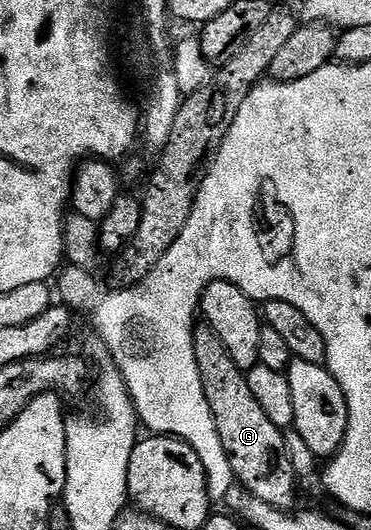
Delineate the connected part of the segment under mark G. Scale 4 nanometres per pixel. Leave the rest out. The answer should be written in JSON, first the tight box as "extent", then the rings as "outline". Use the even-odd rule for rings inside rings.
{"extent":[191,325,298,509],"outline":[[[197,325],[193,329],[193,350],[191,354],[199,365],[199,373],[203,381],[203,393],[207,397],[207,405],[211,405],[211,417],[215,417],[215,429],[219,429],[219,441],[223,441],[223,449],[231,461],[233,478],[238,484],[241,483],[250,491],[249,495],[254,499],[263,501],[269,507],[279,507],[282,509],[292,508],[296,501],[298,472],[293,470],[291,457],[287,453],[285,444],[285,431],[276,427],[263,413],[263,408],[259,406],[259,401],[255,401],[255,396],[251,394],[249,376],[246,372],[231,361],[231,353],[227,353],[227,345],[219,341],[219,337],[208,325]]]}

